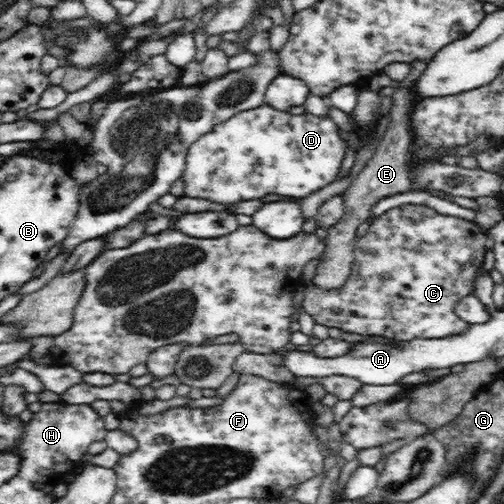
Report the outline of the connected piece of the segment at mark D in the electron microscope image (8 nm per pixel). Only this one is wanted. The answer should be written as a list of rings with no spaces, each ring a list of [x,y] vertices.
[[[268,105],[240,112],[238,115],[232,116],[229,120],[212,127],[210,132],[200,136],[200,138],[188,148],[186,158],[184,158],[185,172],[180,178],[182,183],[184,183],[183,194],[190,198],[206,198],[206,200],[212,200],[212,202],[220,202],[220,204],[226,205],[234,205],[236,202],[242,202],[242,200],[261,199],[266,196],[266,194],[280,194],[280,196],[295,197],[301,200],[305,196],[312,194],[312,192],[318,189],[324,188],[326,185],[330,184],[330,182],[334,181],[334,174],[336,174],[336,170],[338,170],[338,166],[342,164],[342,158],[344,158],[344,142],[342,142],[342,138],[338,138],[336,130],[338,130],[338,126],[336,126],[328,116],[316,117],[312,116],[310,113],[296,116],[296,114],[279,112],[279,110],[271,108]]]

